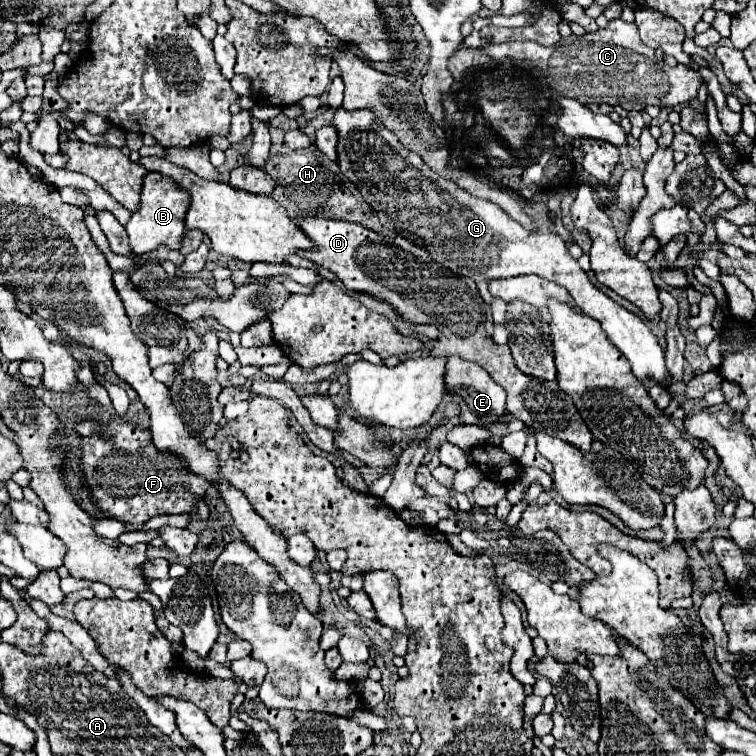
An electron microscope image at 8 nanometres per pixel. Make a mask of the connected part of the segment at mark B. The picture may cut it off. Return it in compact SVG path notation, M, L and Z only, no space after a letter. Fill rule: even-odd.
M147 173L143 189L141 189L141 211L131 215L131 221L125 225L129 235L131 251L137 255L155 251L159 245L169 245L171 249L179 249L181 237L185 235L185 213L189 209L191 197L177 183L161 173Z

